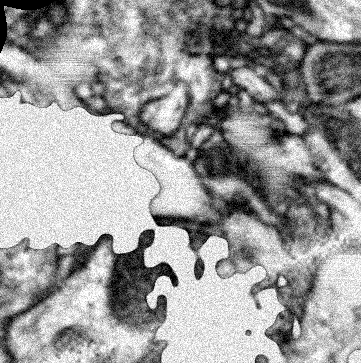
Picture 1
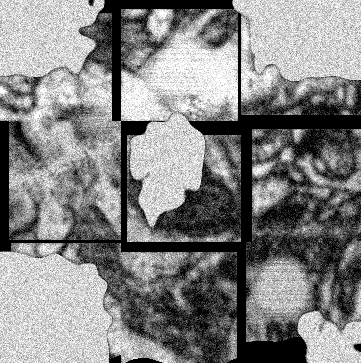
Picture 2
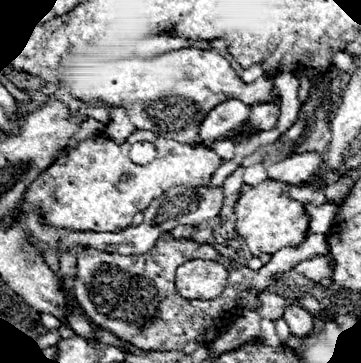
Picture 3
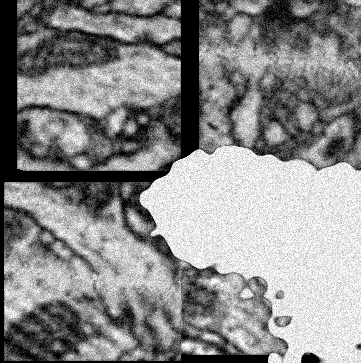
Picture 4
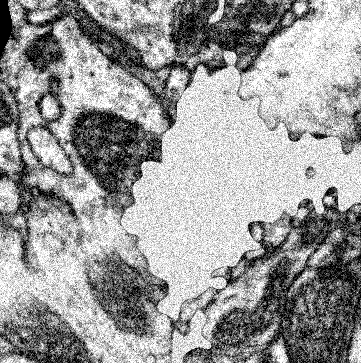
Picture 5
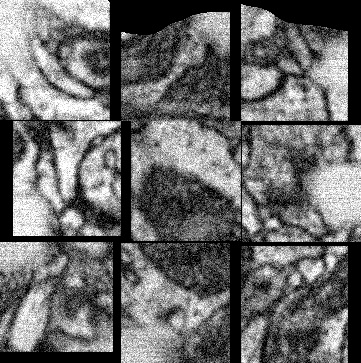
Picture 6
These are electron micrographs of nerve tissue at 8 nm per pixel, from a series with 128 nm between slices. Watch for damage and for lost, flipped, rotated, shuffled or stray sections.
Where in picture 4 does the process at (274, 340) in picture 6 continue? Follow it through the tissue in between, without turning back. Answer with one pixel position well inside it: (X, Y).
(87, 214)

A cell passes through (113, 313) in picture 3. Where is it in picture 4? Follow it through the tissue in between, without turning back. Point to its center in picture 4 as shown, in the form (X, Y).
(15, 231)

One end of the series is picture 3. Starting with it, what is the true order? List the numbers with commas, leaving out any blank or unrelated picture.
3, 4, 6, 2, 5, 1

